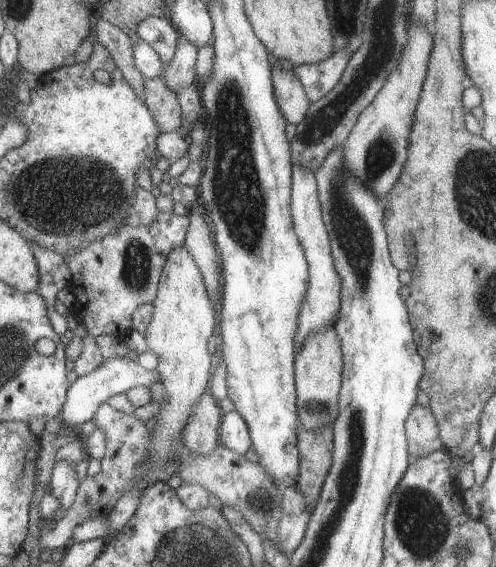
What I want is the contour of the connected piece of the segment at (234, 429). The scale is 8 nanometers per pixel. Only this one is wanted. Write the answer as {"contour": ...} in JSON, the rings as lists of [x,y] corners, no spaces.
{"contour":[[[236,410],[221,414],[218,433],[219,441],[226,449],[240,455],[244,455],[250,449],[248,427]]]}

